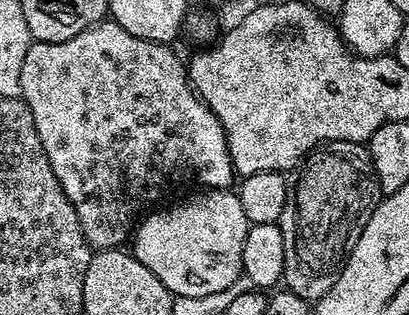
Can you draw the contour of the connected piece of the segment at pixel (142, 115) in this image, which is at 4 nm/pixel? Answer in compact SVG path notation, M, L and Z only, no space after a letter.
M106 20L96 22L91 28L79 32L79 36L71 36L71 40L33 42L27 56L23 56L21 97L24 98L27 108L31 108L31 116L35 116L35 132L39 132L39 140L43 144L43 152L47 152L47 160L51 160L51 172L55 172L55 180L59 180L67 200L71 200L79 216L83 236L94 251L124 247L130 241L139 219L146 213L147 208L157 204L152 202L159 201L172 186L185 186L188 182L198 182L201 185L198 187L205 190L227 190L234 185L235 171L223 124L219 124L215 112L211 112L209 105L198 96L190 84L186 63L183 58L181 62L180 56L172 50L173 48L172 45L163 42L139 40L139 36L131 36L127 28L119 28L117 22Z

